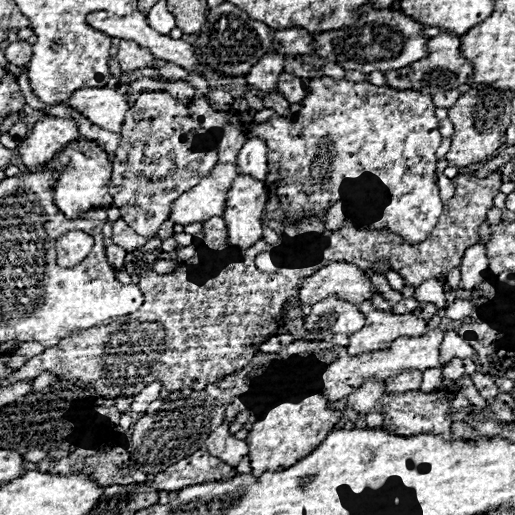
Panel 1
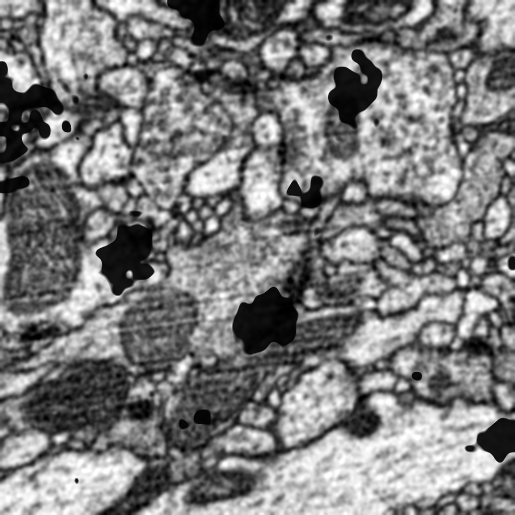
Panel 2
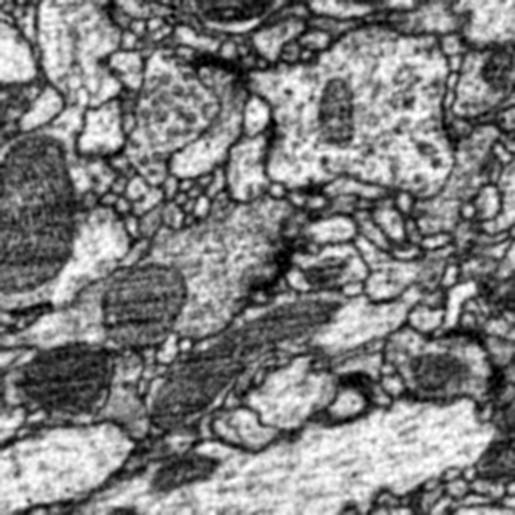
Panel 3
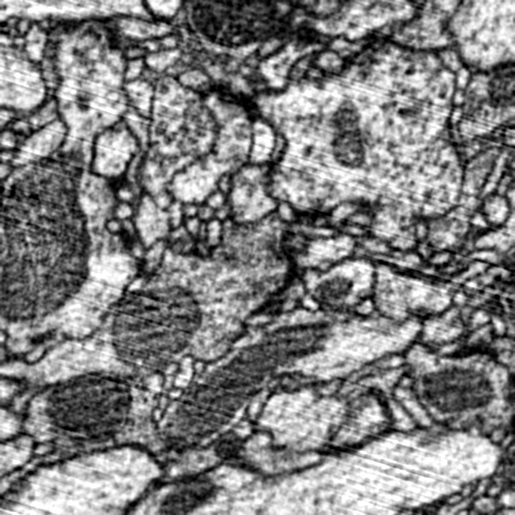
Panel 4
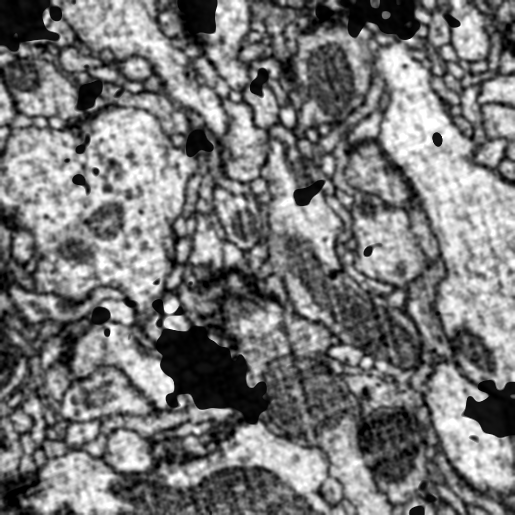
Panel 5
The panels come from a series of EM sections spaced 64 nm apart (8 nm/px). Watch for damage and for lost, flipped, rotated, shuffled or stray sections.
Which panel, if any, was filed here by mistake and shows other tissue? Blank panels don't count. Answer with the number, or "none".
none

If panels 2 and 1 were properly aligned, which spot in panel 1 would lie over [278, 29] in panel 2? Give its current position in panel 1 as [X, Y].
[265, 63]

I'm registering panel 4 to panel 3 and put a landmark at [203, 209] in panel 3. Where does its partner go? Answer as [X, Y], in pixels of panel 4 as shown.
[213, 230]

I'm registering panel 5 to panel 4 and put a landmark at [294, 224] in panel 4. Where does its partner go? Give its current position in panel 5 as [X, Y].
[183, 268]

